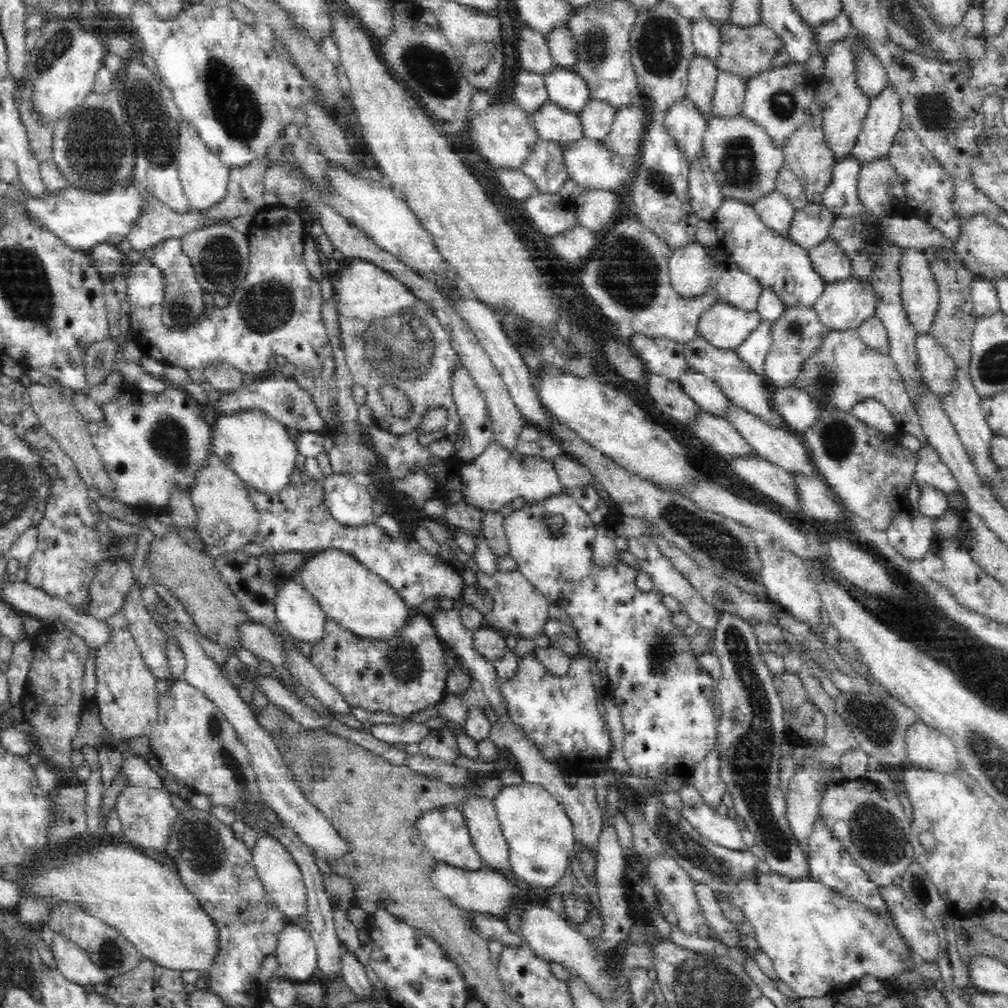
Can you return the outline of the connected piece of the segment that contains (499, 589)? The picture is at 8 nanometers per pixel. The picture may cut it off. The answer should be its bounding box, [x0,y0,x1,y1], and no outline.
[473,570,550,640]

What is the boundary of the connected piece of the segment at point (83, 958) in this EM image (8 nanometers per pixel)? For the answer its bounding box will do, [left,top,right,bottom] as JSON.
[52,935,111,986]

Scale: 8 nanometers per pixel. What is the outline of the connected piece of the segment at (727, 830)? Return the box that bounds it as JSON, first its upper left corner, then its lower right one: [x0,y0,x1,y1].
[681,802,750,853]

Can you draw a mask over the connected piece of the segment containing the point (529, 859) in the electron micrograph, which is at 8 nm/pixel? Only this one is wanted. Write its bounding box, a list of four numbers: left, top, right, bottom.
[491,780,576,888]

